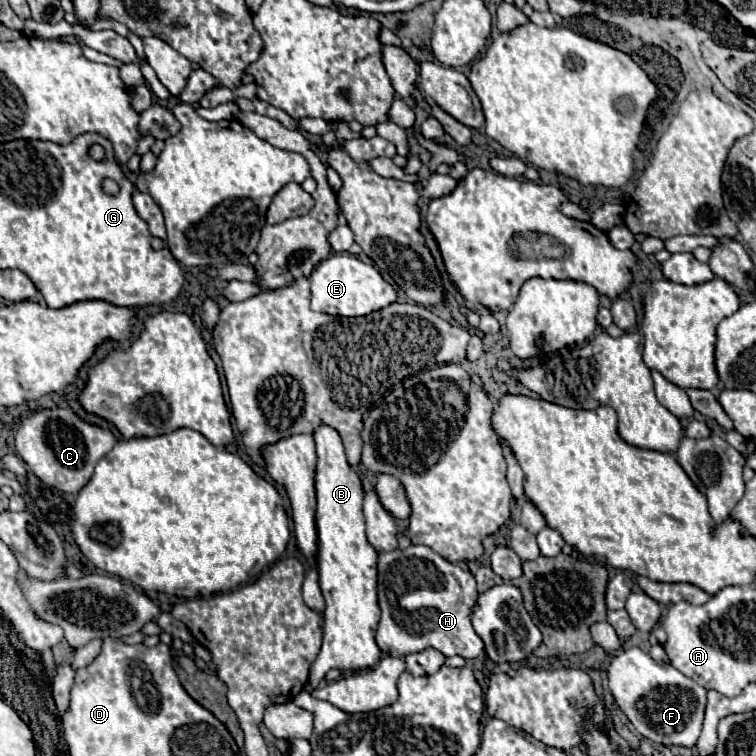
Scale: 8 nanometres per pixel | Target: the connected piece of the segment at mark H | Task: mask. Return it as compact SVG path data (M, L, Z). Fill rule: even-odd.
M410 545L408 549L388 551L378 555L378 603L382 609L382 619L376 629L376 643L382 653L390 657L404 659L410 653L424 651L428 647L438 649L446 657L460 655L464 659L476 659L484 651L482 639L472 627L472 603L476 601L476 581L470 571L442 559L426 545Z

